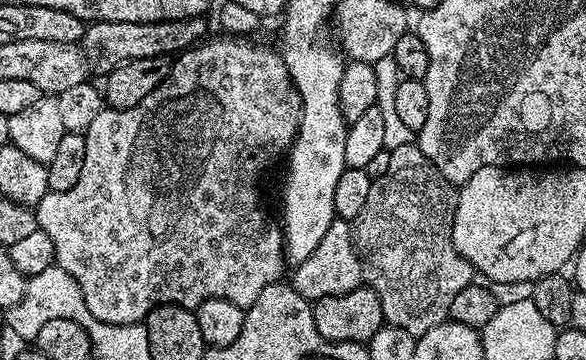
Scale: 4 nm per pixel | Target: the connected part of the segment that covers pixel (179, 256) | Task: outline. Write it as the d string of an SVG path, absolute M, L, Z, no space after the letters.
M221 35L218 41L209 39L194 45L176 54L167 79L163 79L163 83L159 83L159 87L155 87L155 91L143 99L143 103L135 103L135 107L126 109L102 107L91 122L91 127L84 132L87 155L83 159L83 171L75 187L67 191L49 192L35 206L37 227L51 239L51 243L55 243L55 264L67 271L75 283L79 283L79 291L83 291L83 303L87 303L87 311L91 311L95 319L112 325L136 325L144 322L145 316L156 305L181 305L185 309L196 310L198 305L212 297L231 299L231 303L247 307L259 299L263 287L278 284L282 280L281 272L287 269L285 235L282 226L278 222L276 225L269 218L268 211L261 206L257 176L288 154L299 131L301 100L280 52L276 48L256 45L251 40L241 35Z

